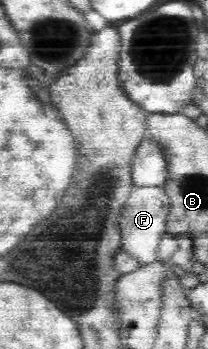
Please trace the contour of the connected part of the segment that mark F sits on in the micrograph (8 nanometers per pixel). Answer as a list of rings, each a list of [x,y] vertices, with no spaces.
[[[133,187],[127,205],[122,210],[122,249],[139,263],[139,267],[158,261],[158,243],[164,235],[166,218],[172,209],[169,193],[164,187]]]

